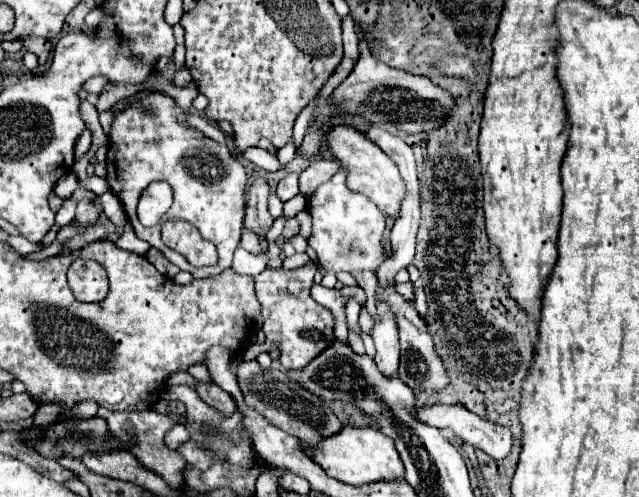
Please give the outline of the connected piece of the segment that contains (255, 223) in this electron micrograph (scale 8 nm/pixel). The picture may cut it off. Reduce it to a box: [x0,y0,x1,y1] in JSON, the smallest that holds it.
[244,179,274,235]

